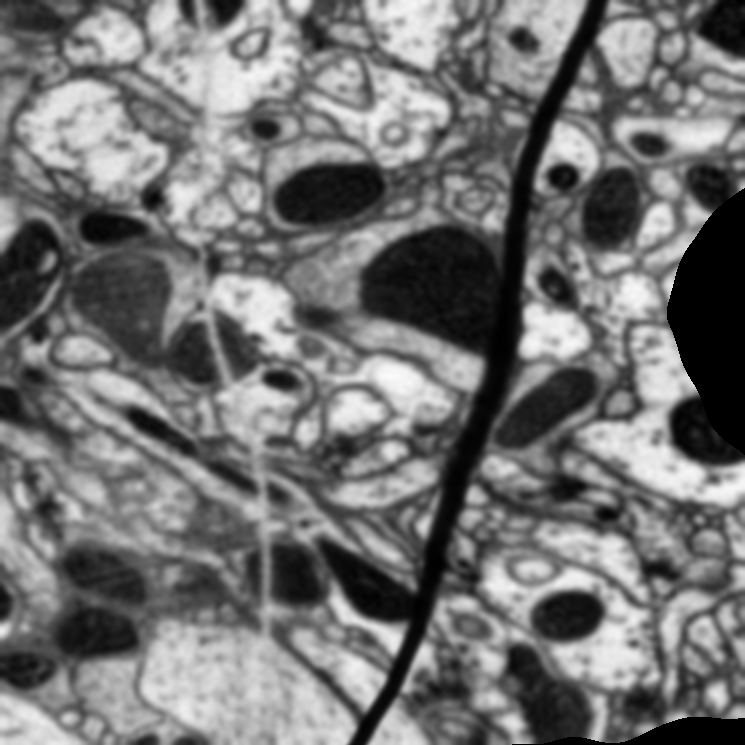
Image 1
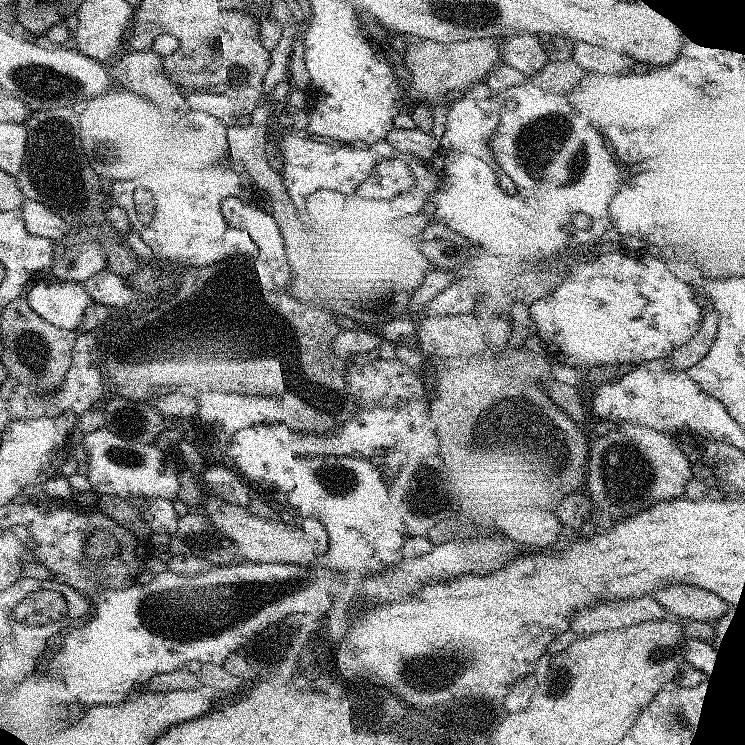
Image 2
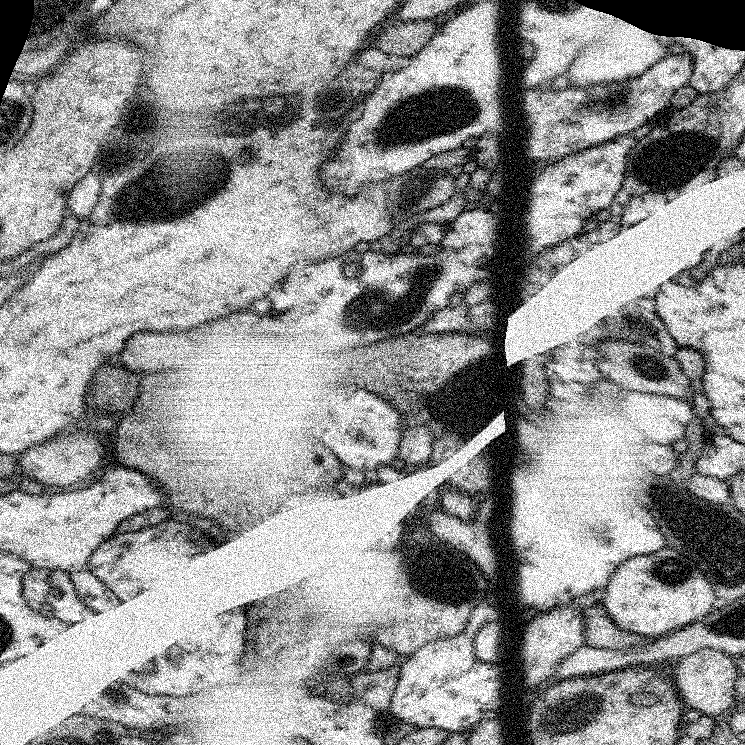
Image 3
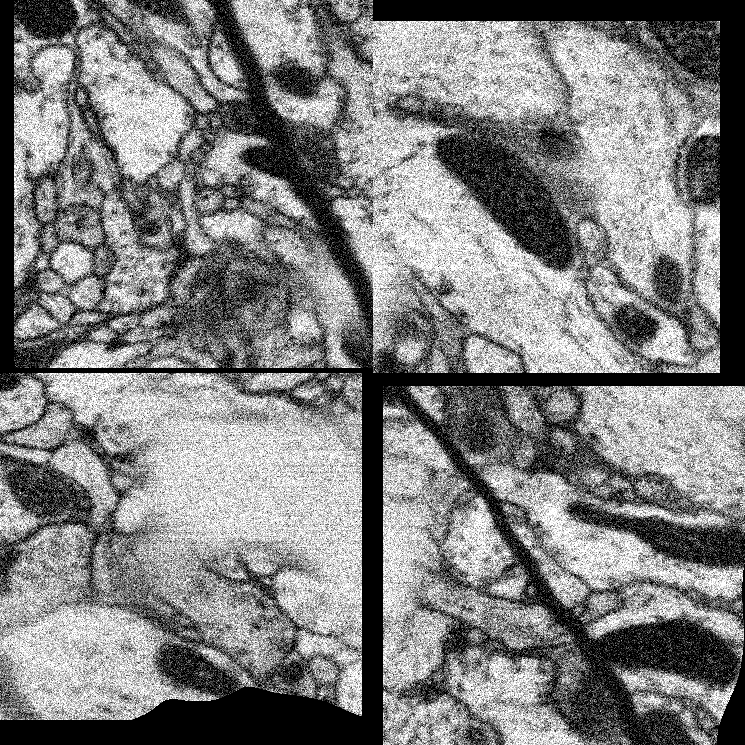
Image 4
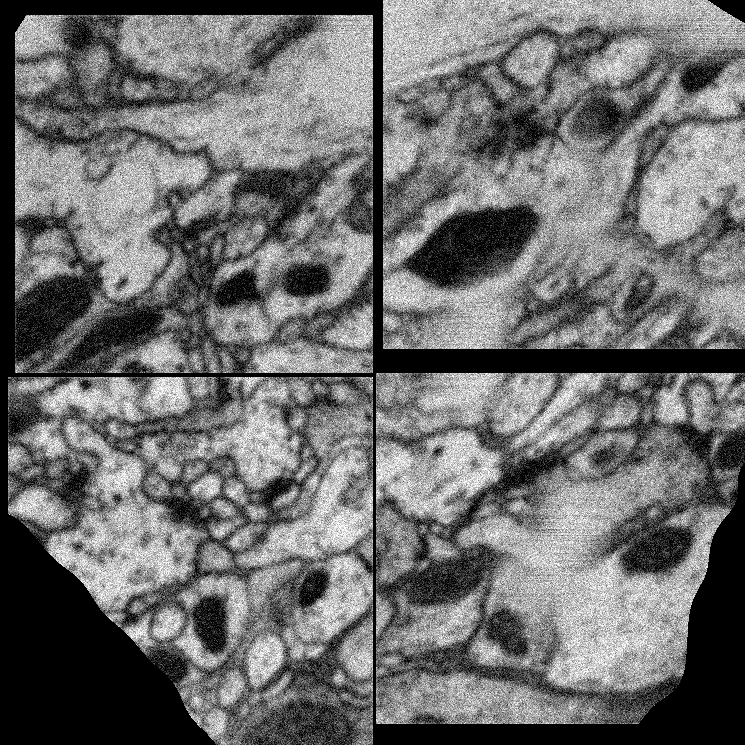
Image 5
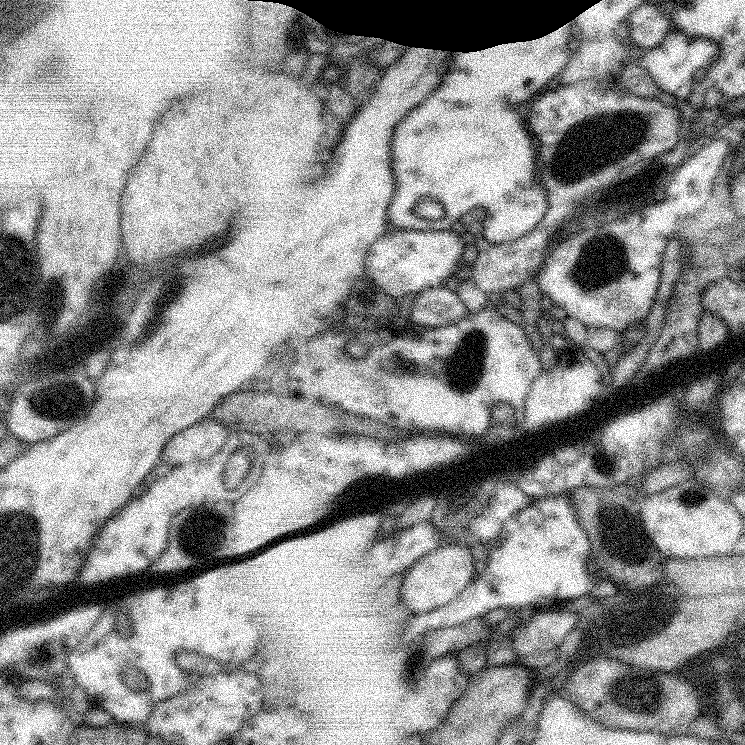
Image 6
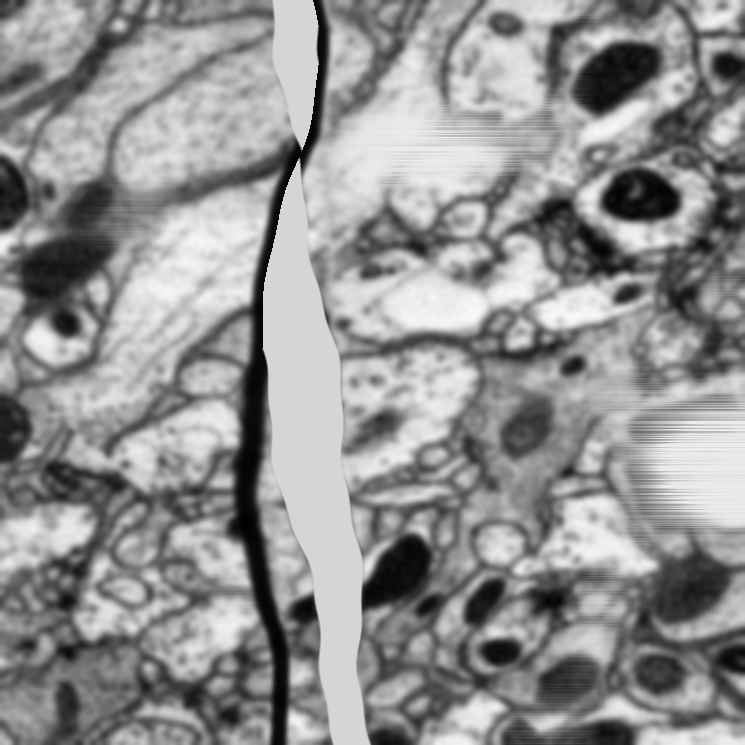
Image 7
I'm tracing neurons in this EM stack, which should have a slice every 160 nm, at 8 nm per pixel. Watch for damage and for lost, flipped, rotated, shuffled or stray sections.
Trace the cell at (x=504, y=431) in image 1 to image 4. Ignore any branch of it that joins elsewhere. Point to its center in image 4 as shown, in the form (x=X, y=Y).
(x=84, y=225)

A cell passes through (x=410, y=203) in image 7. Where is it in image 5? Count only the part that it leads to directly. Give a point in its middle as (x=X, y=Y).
(x=215, y=202)

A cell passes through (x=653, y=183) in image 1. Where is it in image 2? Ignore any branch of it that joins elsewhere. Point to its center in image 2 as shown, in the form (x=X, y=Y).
(x=6, y=107)

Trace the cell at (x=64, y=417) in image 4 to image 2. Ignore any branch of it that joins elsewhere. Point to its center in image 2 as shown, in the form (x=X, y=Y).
(x=141, y=72)

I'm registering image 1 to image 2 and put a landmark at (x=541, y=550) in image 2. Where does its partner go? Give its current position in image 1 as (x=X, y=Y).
(x=61, y=371)

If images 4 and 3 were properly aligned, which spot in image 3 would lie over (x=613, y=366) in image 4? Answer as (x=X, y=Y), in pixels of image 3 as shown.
(x=26, y=313)

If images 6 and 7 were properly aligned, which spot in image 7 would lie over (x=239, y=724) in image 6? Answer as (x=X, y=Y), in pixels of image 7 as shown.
(x=244, y=638)

